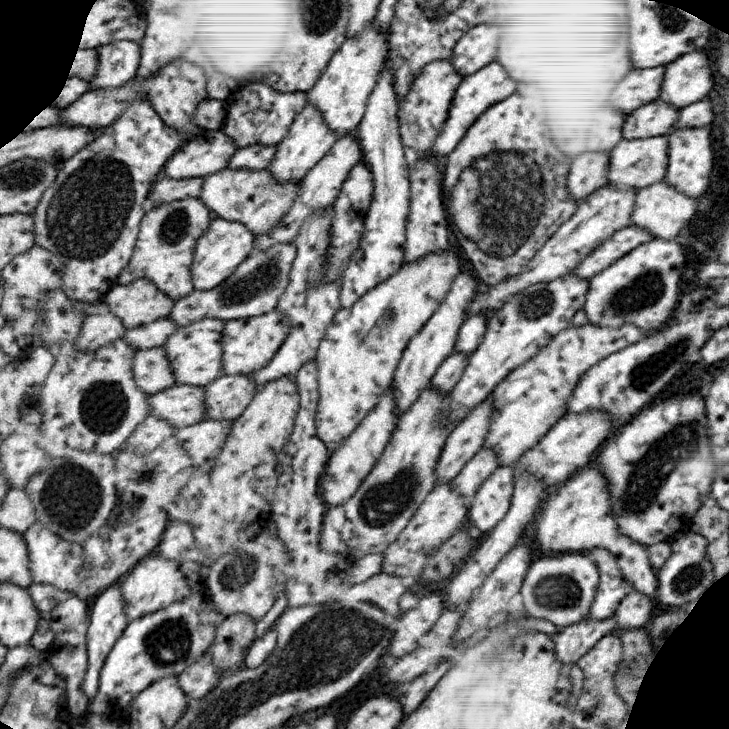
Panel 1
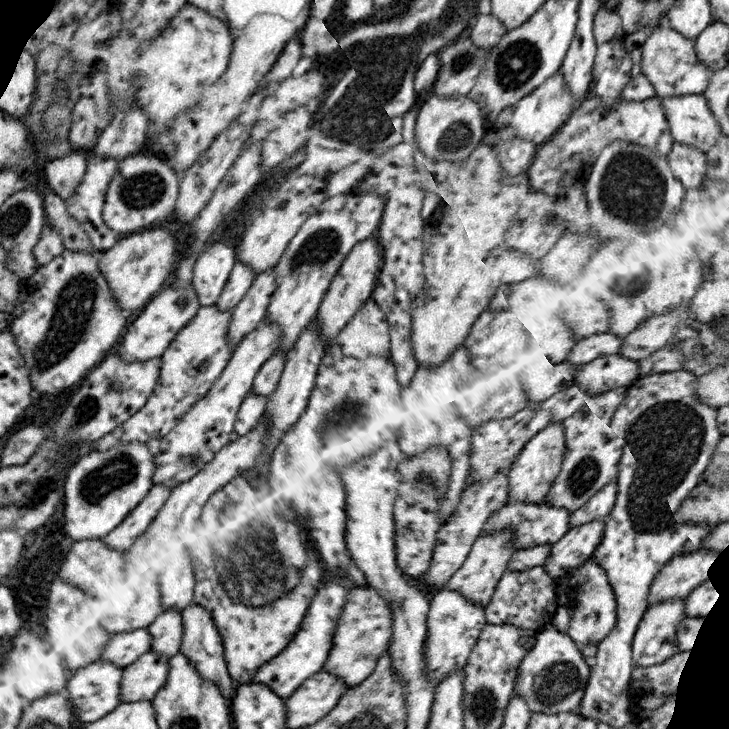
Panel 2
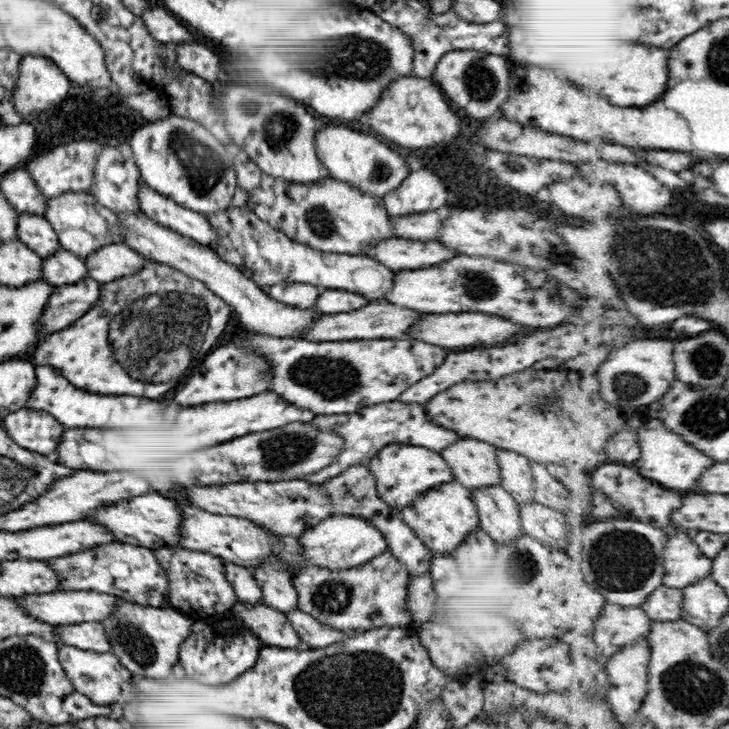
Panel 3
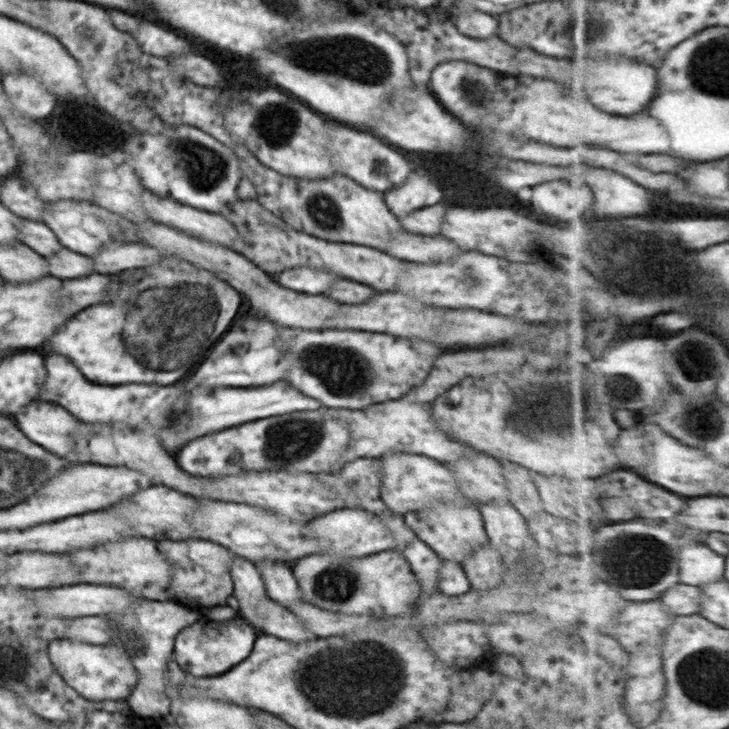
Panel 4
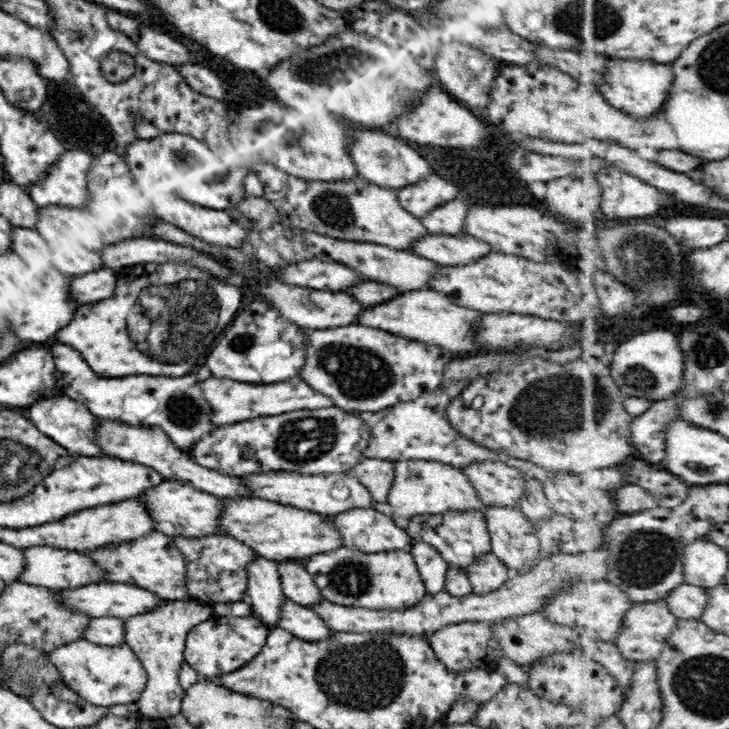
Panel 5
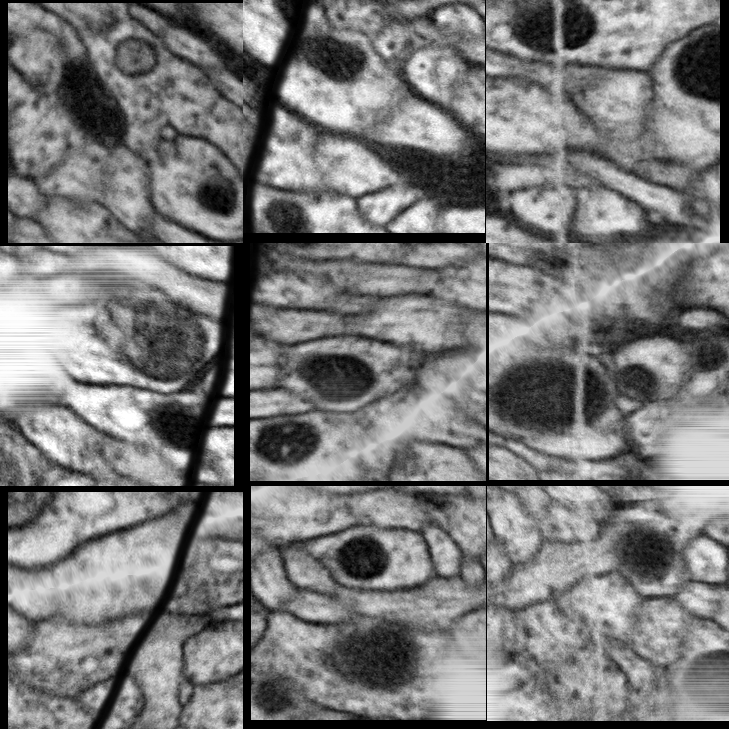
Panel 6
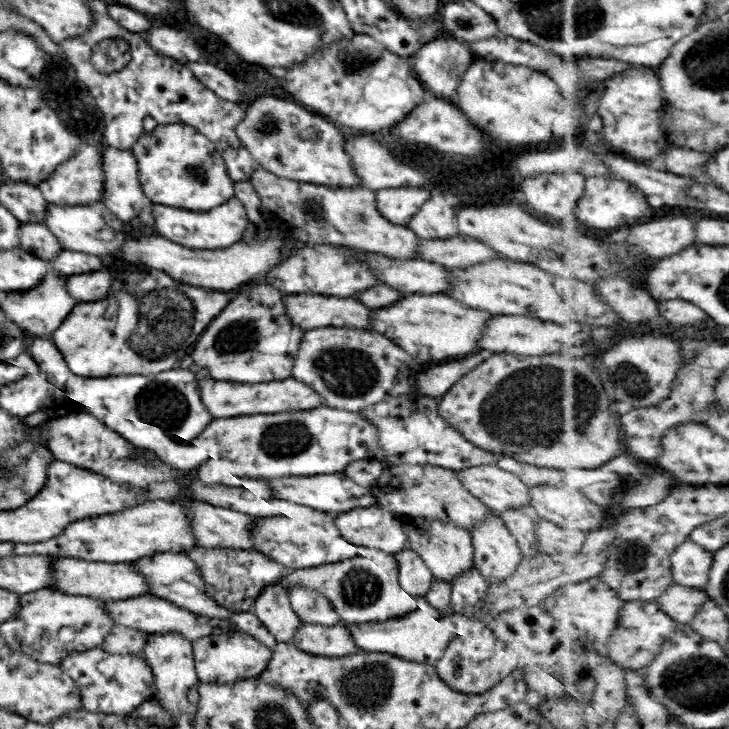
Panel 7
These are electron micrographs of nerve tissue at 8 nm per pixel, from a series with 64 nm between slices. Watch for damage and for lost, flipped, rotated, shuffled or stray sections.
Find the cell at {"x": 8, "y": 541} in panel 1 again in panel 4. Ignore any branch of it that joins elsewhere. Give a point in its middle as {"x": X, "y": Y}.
{"x": 724, "y": 605}

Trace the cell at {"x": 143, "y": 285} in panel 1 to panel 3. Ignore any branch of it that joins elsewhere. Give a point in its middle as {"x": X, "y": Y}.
{"x": 420, "y": 596}

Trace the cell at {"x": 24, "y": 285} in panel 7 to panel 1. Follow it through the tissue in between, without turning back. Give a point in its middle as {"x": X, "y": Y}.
{"x": 638, "y": 86}

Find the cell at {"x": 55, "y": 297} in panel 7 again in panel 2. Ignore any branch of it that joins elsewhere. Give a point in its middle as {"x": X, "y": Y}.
{"x": 191, "y": 714}

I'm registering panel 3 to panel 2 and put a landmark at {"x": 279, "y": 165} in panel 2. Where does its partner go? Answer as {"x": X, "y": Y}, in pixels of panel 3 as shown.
{"x": 553, "y": 205}

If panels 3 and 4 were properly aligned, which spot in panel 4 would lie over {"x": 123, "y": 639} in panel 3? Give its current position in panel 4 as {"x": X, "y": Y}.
{"x": 117, "y": 632}

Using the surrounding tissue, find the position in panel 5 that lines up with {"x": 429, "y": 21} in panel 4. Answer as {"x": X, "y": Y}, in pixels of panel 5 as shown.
{"x": 421, "y": 23}

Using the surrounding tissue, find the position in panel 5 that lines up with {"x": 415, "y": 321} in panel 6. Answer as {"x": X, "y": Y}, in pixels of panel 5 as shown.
{"x": 443, "y": 323}

